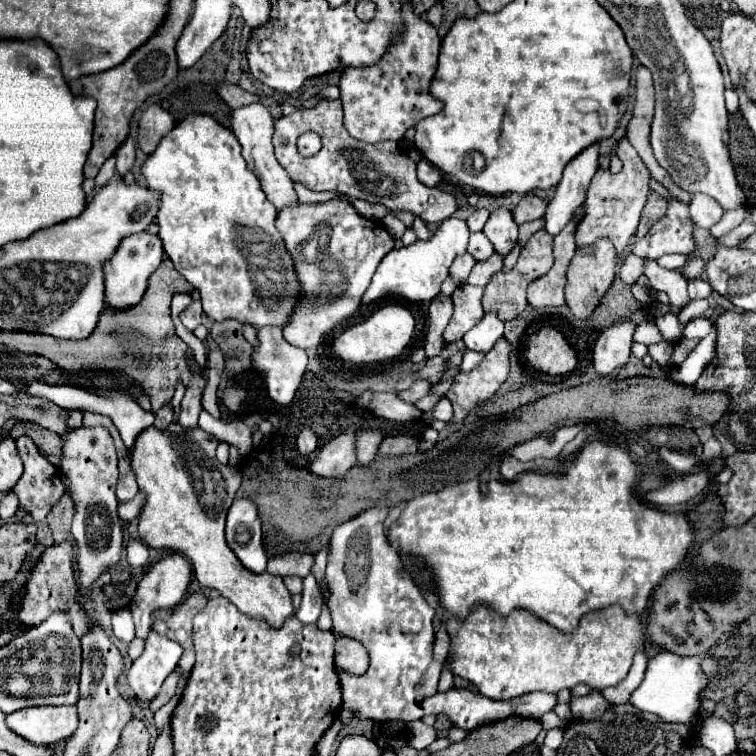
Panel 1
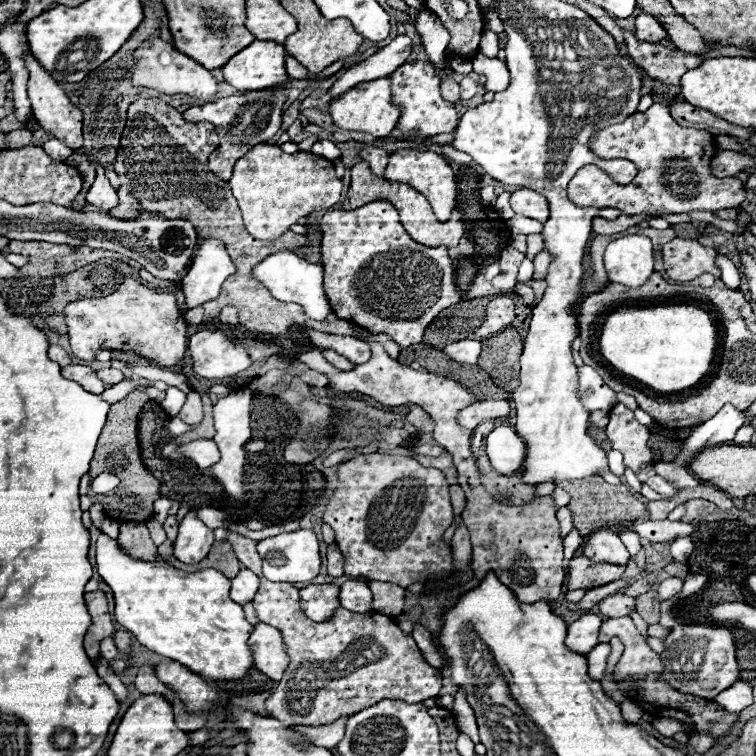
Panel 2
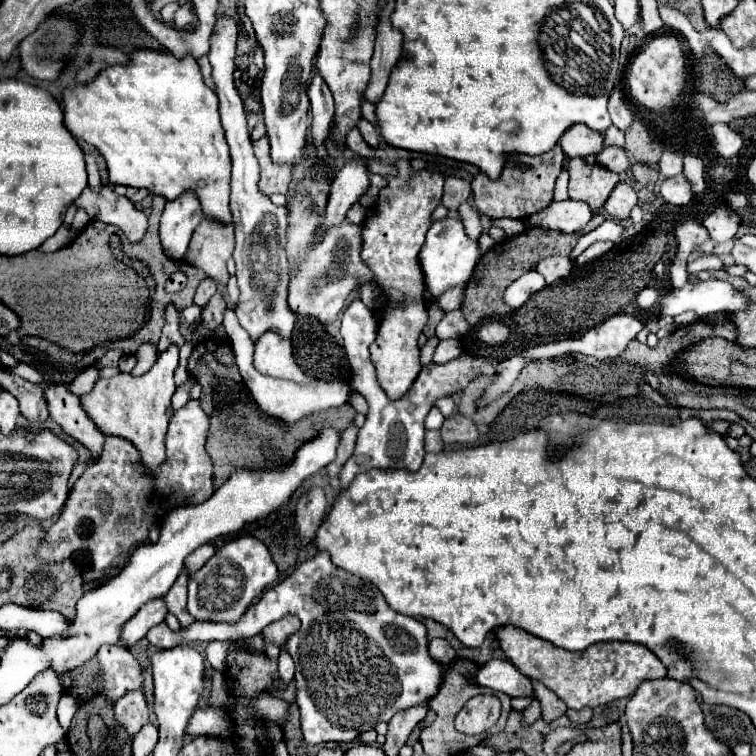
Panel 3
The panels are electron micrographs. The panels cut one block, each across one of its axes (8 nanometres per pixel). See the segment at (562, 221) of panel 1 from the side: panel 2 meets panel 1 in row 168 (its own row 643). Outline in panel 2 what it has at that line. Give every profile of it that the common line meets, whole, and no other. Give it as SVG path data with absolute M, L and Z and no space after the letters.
M584 614L582 618L578 618L576 622L568 624L568 632L566 632L566 648L576 652L576 654L588 654L596 644L598 644L598 628L600 628L602 620L598 614Z

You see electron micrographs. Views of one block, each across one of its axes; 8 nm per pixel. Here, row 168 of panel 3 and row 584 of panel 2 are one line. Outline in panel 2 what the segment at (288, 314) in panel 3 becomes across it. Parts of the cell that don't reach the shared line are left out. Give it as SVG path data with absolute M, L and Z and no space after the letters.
M242 568L238 572L236 578L232 578L232 588L230 588L230 598L236 602L236 604L248 604L252 602L252 596L258 592L258 576L248 570L248 568Z

